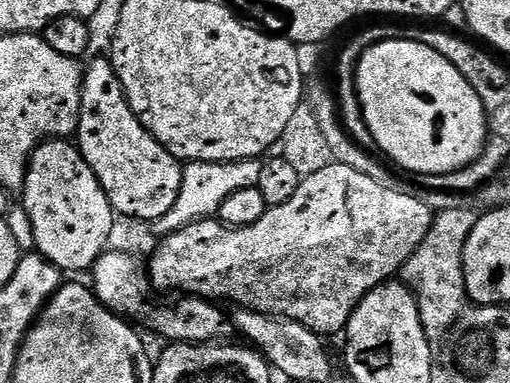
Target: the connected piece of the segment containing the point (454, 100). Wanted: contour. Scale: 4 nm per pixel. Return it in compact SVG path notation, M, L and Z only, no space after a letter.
M402 36L402 38L387 37L385 42L378 42L374 46L369 46L362 54L360 61L358 61L356 67L356 93L358 103L362 106L362 121L370 129L370 134L376 140L378 150L381 153L386 153L396 165L410 170L409 173L411 175L456 172L460 168L464 168L478 158L483 157L484 151L482 149L485 148L486 136L488 137L488 123L484 104L481 102L481 98L477 95L477 90L474 89L472 84L444 56L440 56L440 52L436 52L419 42L413 42L408 36Z

